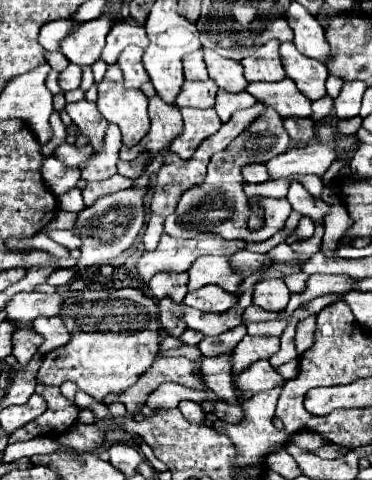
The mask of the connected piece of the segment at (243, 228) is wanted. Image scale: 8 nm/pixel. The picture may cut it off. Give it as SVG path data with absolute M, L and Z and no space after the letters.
M267 107L263 115L255 123L251 123L251 127L247 127L247 131L235 137L229 147L211 157L203 185L193 187L181 195L177 209L165 219L165 233L181 239L191 237L191 233L213 233L221 235L223 239L241 239L241 235L251 235L251 231L247 229L249 205L243 193L241 167L247 163L265 163L267 159L287 151L287 147L289 135L283 129L279 113Z

